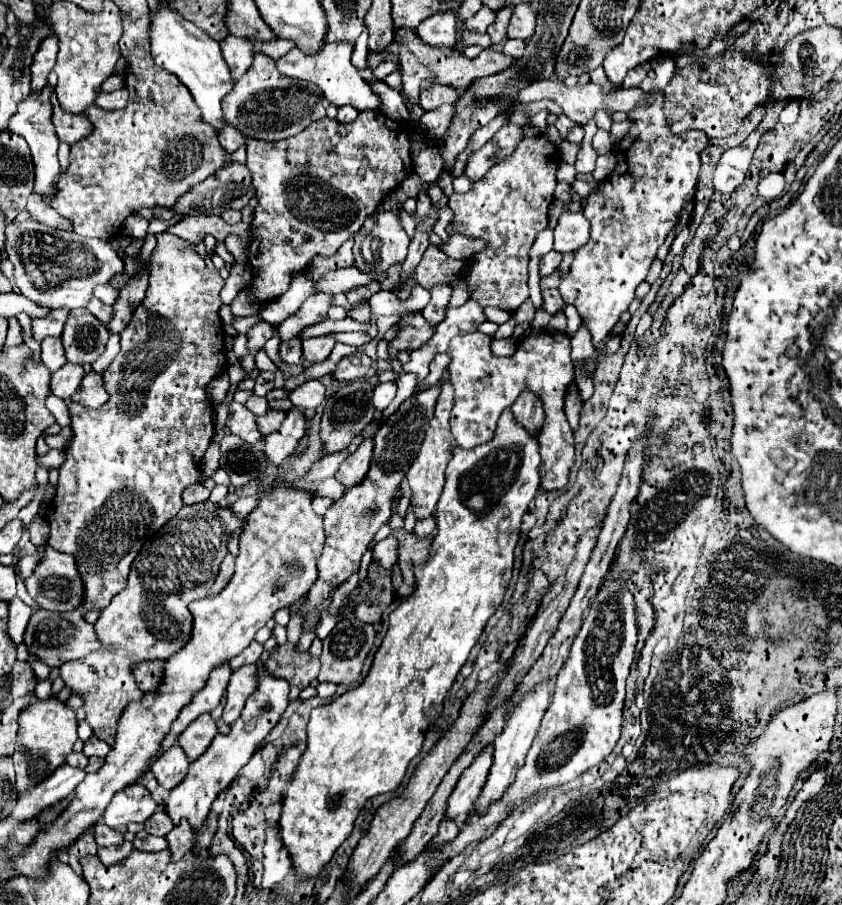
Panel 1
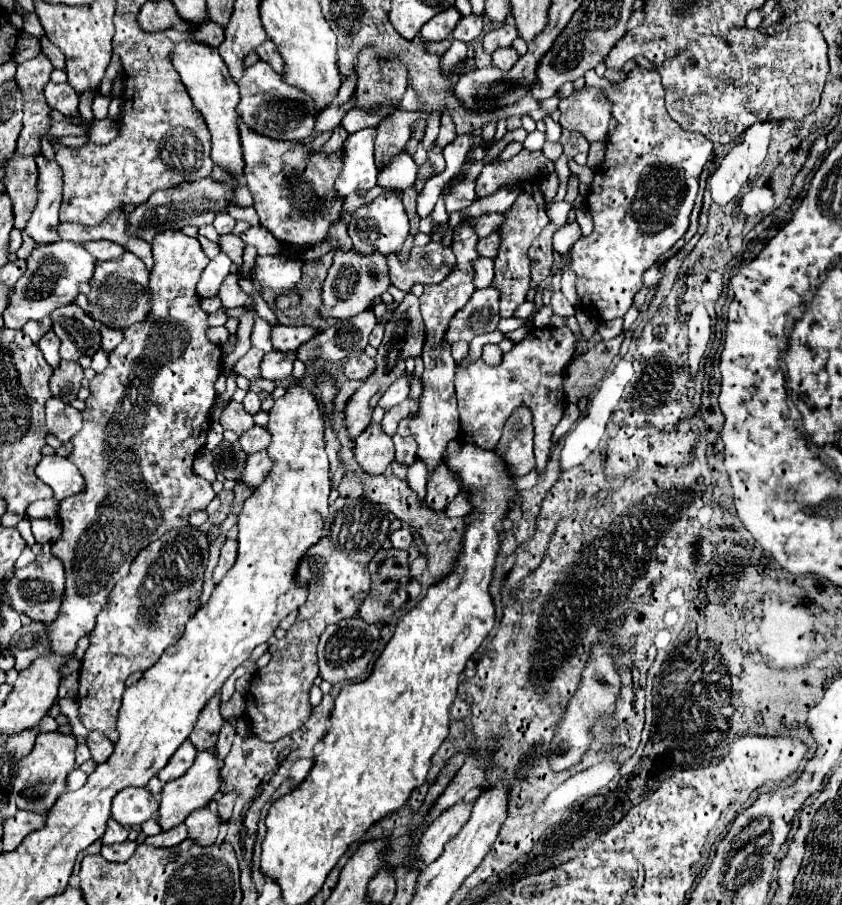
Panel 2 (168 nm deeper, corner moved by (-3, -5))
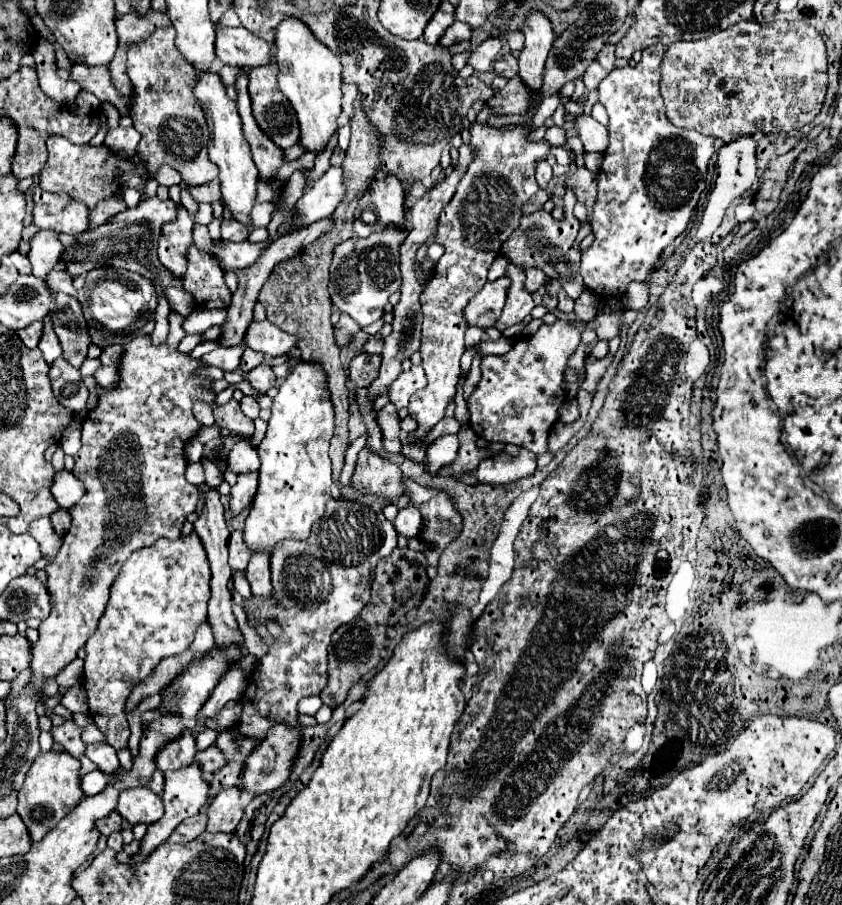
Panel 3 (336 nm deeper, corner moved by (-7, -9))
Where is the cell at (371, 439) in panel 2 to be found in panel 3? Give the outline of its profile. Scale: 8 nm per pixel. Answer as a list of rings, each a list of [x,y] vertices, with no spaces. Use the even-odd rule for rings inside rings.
[[[386,404],[380,412],[378,412],[378,424],[382,428],[384,434],[384,448],[388,452],[400,452],[402,450],[402,442],[400,442],[400,416],[394,404]]]

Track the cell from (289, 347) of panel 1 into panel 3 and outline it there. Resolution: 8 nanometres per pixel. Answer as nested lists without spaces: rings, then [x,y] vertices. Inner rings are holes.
[[[260,364],[260,366],[256,366],[254,370],[246,372],[246,374],[244,374],[244,378],[250,382],[250,386],[252,386],[260,396],[262,396],[262,394],[266,394],[266,392],[268,392],[268,388],[272,388],[272,386],[274,386],[274,382],[276,382],[272,368],[270,368],[270,366],[266,366],[266,364]]]

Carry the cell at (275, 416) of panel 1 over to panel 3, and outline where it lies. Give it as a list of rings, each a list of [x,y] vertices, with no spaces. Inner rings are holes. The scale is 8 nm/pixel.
[[[240,440],[228,454],[228,464],[226,470],[234,472],[234,474],[242,474],[242,472],[256,472],[260,468],[260,460],[258,460],[258,450],[250,446],[250,440]]]

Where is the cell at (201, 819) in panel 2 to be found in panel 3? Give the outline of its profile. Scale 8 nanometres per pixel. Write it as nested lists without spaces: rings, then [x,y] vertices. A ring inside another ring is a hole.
[[[232,786],[222,790],[208,808],[208,832],[234,832],[240,818],[244,816],[244,808],[240,804],[240,786]]]

